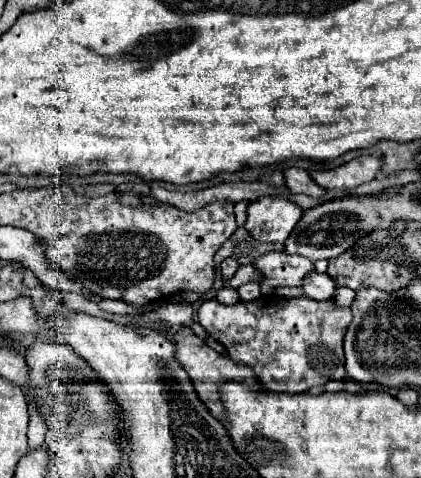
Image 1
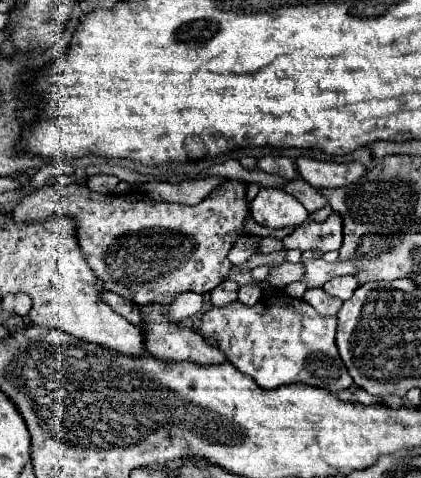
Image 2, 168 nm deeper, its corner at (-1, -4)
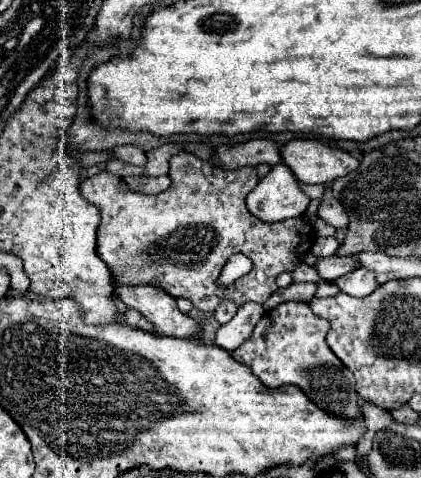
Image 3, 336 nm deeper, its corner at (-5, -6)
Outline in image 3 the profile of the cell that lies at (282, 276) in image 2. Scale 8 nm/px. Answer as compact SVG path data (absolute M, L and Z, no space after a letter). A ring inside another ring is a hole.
M327 256L323 260L319 260L315 264L315 270L317 274L323 278L323 280L335 280L347 272L351 272L355 268L355 258L353 256Z

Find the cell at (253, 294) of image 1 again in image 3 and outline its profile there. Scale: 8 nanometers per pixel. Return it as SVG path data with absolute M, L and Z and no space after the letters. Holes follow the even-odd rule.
M247 302L243 306L239 306L237 314L233 316L231 322L223 324L217 330L215 336L215 344L219 344L219 348L223 350L235 350L245 338L251 336L251 330L255 328L255 324L259 322L259 318L263 316L263 306L255 304L255 302Z

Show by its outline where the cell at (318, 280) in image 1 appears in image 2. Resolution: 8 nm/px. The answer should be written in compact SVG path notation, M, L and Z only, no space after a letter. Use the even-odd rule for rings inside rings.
M337 276L333 280L329 280L323 290L335 298L341 298L341 300L347 300L351 298L351 294L355 292L355 288L359 286L357 278L355 276Z

